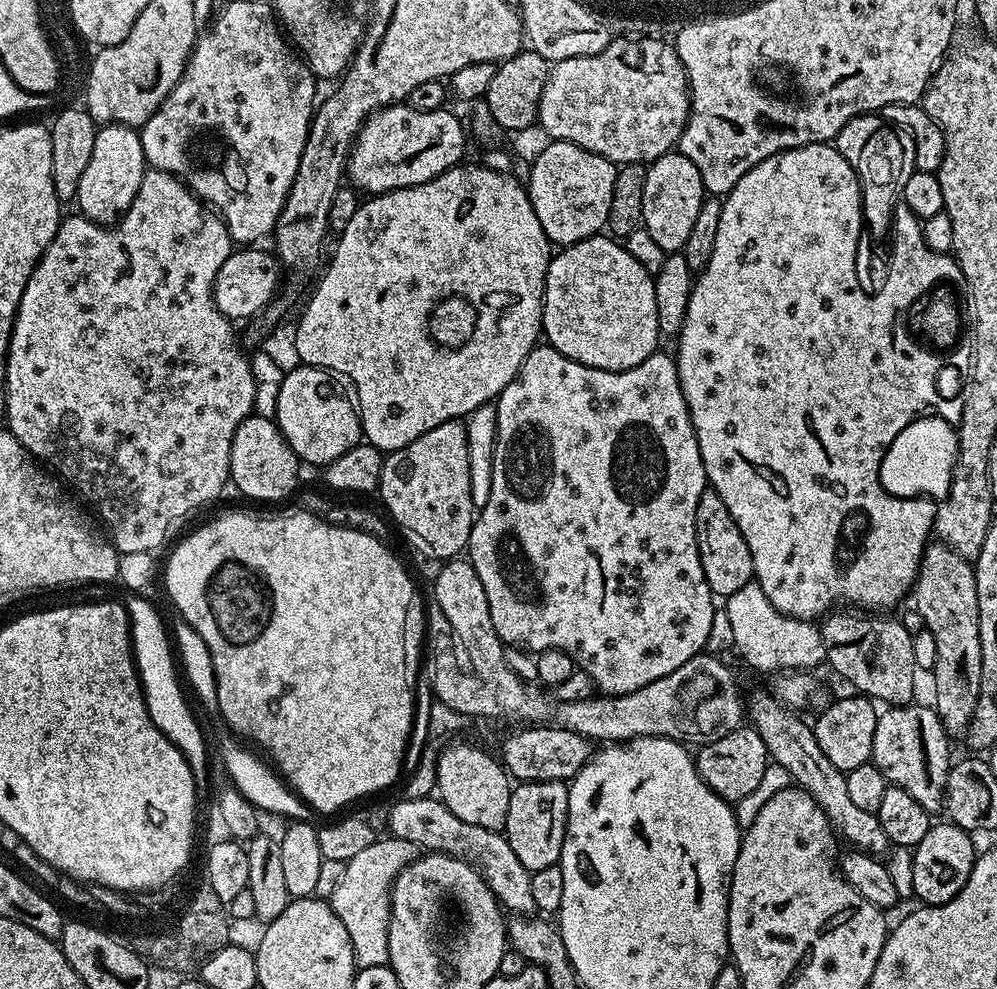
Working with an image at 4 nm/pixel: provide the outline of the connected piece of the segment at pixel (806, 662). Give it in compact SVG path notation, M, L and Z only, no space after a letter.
M753 580L725 597L722 612L741 658L760 672L811 671L827 661L827 648L819 627L807 620L782 614Z

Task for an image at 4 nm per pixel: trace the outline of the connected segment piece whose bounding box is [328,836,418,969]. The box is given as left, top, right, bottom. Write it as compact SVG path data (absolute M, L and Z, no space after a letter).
M393 836L378 838L343 865L342 876L328 901L350 935L359 969L386 966L389 958L389 914L392 884L417 855L416 844Z

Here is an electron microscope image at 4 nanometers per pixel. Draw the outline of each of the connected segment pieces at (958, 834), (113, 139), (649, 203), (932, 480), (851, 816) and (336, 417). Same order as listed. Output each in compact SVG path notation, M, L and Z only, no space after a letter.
M933 823L926 838L918 842L912 856L912 888L916 896L928 906L939 906L950 902L960 893L970 878L970 870L976 865L978 848L972 845L973 837L957 824Z
M125 124L97 127L90 162L86 165L82 179L78 181L78 194L74 204L75 207L80 207L77 208L79 215L95 224L115 225L130 206L130 202L134 202L134 194L138 194L138 186L142 186L145 171L146 161L137 129L127 128Z
M673 150L651 161L647 169L646 190L642 190L642 218L644 219L642 227L650 234L650 238L654 238L654 242L658 242L658 246L662 246L665 254L679 252L686 246L686 238L690 238L690 230L694 230L694 221L698 219L698 210L702 210L706 199L698 166L694 166L690 158L681 156L679 151Z
M925 414L910 423L884 452L879 480L892 496L904 499L945 499L952 485L959 452L959 433L948 420Z
M771 691L756 692L746 700L746 716L751 727L766 742L771 763L784 766L791 779L817 800L820 809L828 815L828 821L841 837L849 840L853 849L867 852L877 858L883 857L884 851L890 848L886 830L882 830L879 815L866 810L858 810L855 802L850 802L850 794L846 791L846 775L832 765L830 758L822 754L822 746L818 746L813 725L803 720L803 715L793 709L785 708Z
M299 366L284 374L274 419L296 457L305 465L326 466L361 443L360 409L353 393L343 392L335 379L329 369L311 366Z

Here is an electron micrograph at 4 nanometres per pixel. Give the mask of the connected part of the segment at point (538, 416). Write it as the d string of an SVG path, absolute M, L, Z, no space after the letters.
M537 346L532 353L522 362L516 377L502 390L494 401L496 408L496 449L492 452L492 481L488 484L488 497L479 509L472 525L472 533L468 539L466 549L467 559L471 560L478 578L482 578L482 590L486 590L486 602L490 606L490 618L494 622L494 630L500 635L501 641L505 645L521 644L524 648L532 648L533 653L541 652L547 648L556 648L560 652L565 652L571 658L573 665L579 671L590 674L593 685L605 696L621 696L630 694L634 690L642 690L642 686L650 686L650 682L658 682L658 678L666 678L666 674L671 674L682 666L682 662L690 662L690 658L701 655L705 651L704 643L708 640L708 635L712 632L712 619L718 616L718 608L714 603L714 597L706 578L702 574L702 558L698 558L698 538L696 537L696 515L698 514L698 498L709 487L708 475L702 462L702 454L698 450L698 438L694 434L694 426L690 418L690 410L686 406L686 398L682 394L682 386L678 378L675 359L668 356L663 350L653 352L646 362L634 366L630 370L621 372L607 372L601 368L591 368L585 364L579 364L569 356L563 356L558 349L551 346Z

